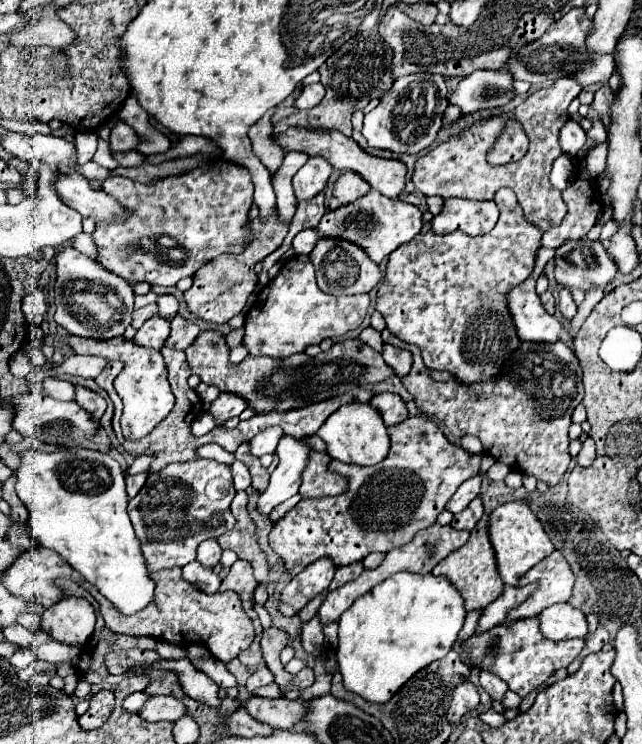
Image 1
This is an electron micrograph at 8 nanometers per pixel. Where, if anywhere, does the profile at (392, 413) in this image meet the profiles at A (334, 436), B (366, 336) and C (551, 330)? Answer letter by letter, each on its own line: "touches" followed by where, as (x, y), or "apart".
A: touches (379, 413)
B: apart
C: apart

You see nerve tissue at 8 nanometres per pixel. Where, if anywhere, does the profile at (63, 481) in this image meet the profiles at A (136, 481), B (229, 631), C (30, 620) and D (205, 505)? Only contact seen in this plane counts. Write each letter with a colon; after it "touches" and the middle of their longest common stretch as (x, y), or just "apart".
A: touches (126, 485)
B: touches (135, 612)
C: apart
D: touches (137, 536)

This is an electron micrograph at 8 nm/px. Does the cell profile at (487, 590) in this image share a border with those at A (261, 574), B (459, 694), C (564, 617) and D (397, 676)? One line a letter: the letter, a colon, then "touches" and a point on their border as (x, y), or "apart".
A: apart
B: apart
C: apart
D: touches (455, 585)

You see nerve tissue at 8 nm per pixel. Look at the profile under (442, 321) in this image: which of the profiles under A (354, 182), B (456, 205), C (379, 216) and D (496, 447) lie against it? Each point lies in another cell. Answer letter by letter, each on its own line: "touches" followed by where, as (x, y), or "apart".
A: apart
B: touches (469, 234)
C: touches (404, 242)
D: touches (494, 379)

